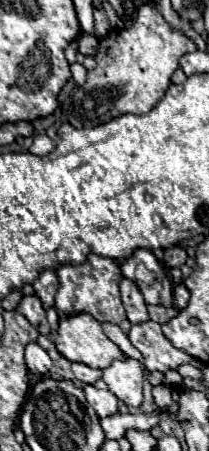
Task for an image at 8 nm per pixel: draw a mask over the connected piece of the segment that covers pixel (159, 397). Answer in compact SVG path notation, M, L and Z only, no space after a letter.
M160 384L153 387L152 395L157 407L160 407L162 412L168 412L168 407L172 404L172 391L170 387Z

